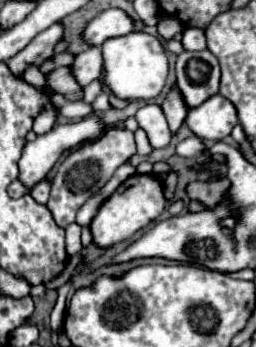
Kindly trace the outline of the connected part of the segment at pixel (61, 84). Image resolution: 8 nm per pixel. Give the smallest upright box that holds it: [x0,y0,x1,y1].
[45,66,81,100]

